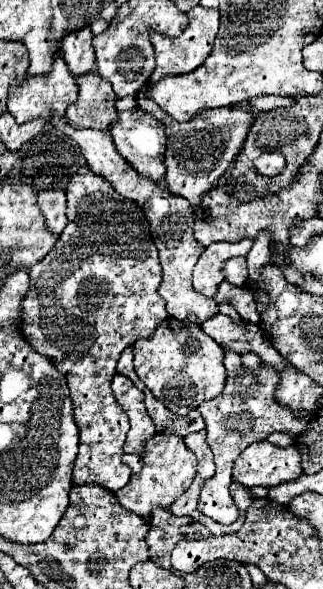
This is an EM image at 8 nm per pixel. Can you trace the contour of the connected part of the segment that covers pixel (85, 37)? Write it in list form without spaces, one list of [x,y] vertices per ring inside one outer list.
[[[89,26],[65,34],[61,38],[61,52],[73,76],[81,76],[95,68],[95,50],[93,50],[93,32]]]

